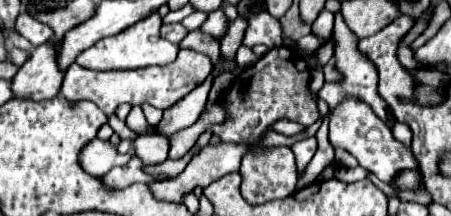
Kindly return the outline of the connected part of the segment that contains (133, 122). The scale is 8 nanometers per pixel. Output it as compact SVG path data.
M133 107L127 117L128 126L137 133L137 135L157 135L157 127L151 127L141 111L141 107Z

